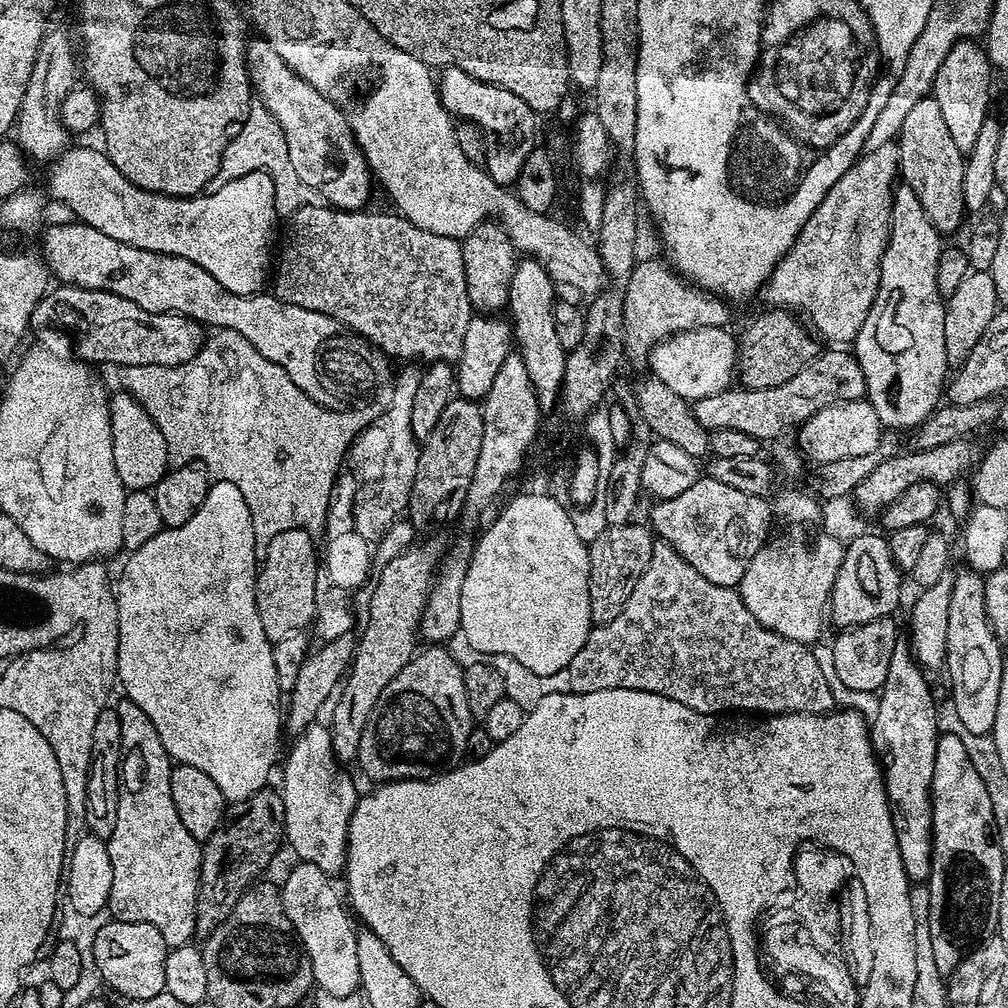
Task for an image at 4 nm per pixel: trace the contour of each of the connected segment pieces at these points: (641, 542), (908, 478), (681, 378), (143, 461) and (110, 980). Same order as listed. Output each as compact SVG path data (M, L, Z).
M631 522L624 525L608 525L602 534L588 544L590 558L590 618L593 625L603 626L614 622L630 598L630 590L642 578L646 566L650 566L650 554L654 533L647 523Z
M960 439L952 442L946 442L945 445L935 446L934 449L917 450L901 450L896 456L886 458L884 462L874 467L862 482L858 483L854 491L854 501L856 507L861 513L876 512L883 513L886 506L890 506L890 502L894 502L894 498L898 498L898 494L902 494L902 490L910 490L910 486L914 486L919 480L922 482L930 482L931 484L939 484L941 486L951 486L961 479L960 476L964 471L971 469L974 464L974 456L972 460L972 448L968 445L967 439Z
M727 327L691 328L689 332L677 332L652 348L648 356L651 375L657 376L678 398L695 402L710 398L710 394L725 391L737 375L736 354L738 340L728 333Z
M114 392L109 397L108 409L111 414L114 466L117 467L122 484L127 491L153 489L170 468L166 438L134 394L132 396L126 392Z
M112 919L97 931L97 936L93 938L92 942L94 962L98 966L101 981L107 987L109 984L118 995L124 996L125 1001L154 998L165 992L166 958L169 951L168 943L162 938L162 934L158 934L158 930L154 930L154 926L150 926L146 922L122 922Z

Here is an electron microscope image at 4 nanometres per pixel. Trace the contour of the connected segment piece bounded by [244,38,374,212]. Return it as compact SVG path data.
M252 38L247 41L244 61L248 63L248 76L252 79L252 86L259 103L264 105L266 111L282 126L282 134L286 138L288 151L288 164L292 167L292 175L300 180L312 192L317 192L325 205L347 212L354 212L365 207L368 195L374 188L374 177L368 167L362 150L357 146L352 134L352 126L347 115L344 116L335 108L333 101L323 96L310 82L306 82L270 46L270 42L263 38Z

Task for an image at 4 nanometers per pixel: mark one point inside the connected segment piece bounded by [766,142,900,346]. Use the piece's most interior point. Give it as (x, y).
(831, 274)

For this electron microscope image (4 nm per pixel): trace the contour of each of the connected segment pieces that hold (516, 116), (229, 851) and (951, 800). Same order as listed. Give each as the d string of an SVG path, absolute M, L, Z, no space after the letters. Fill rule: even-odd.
M445 68L438 76L438 91L442 106L451 109L461 121L476 124L484 132L486 142L486 171L494 182L505 186L515 185L518 174L532 149L537 147L536 120L537 113L532 111L518 94L490 86L481 80L470 78L457 68ZM452 92L456 92L456 101L452 104Z
M266 786L250 798L229 803L226 818L218 830L203 841L200 854L200 885L196 899L196 936L206 938L227 918L240 901L240 895L261 879L260 872L268 868L272 855L284 840L284 797Z
M940 732L936 738L934 778L932 779L932 869L926 883L930 894L930 946L934 950L934 962L938 966L938 974L945 978L951 976L952 971L964 961L964 957L973 946L997 931L998 898L1002 894L1002 870L1006 866L1006 860L1004 860L1004 852L1000 849L999 842L996 841L996 832L992 829L992 824L995 825L997 819L988 786L988 783L982 782L982 774L978 774L974 762L970 762L970 754L966 754L966 742L962 742L962 738L953 732Z

